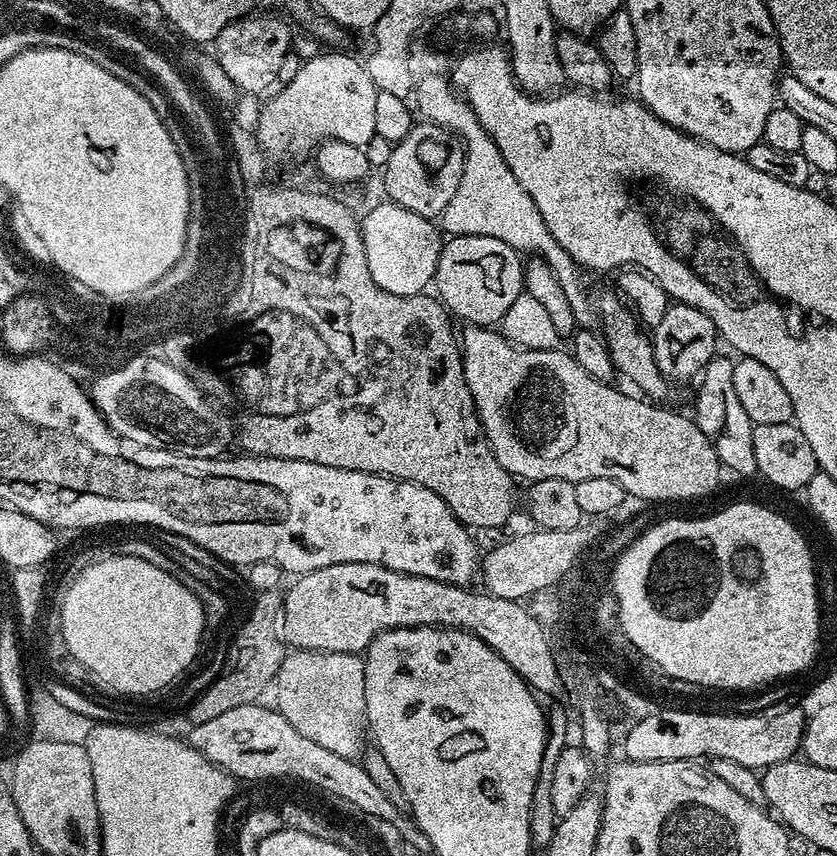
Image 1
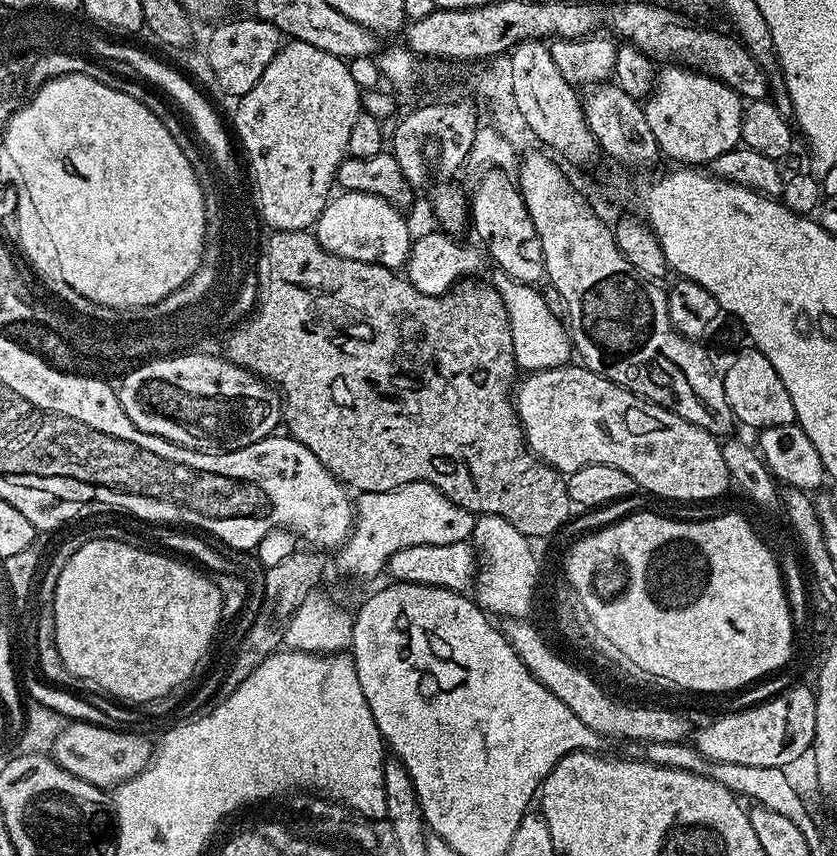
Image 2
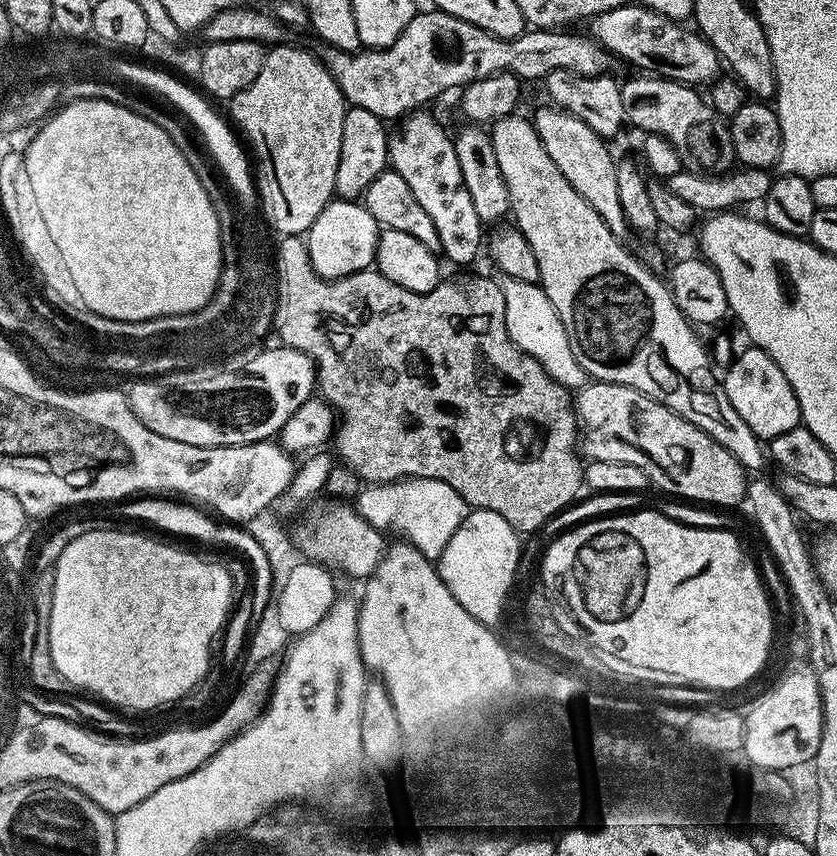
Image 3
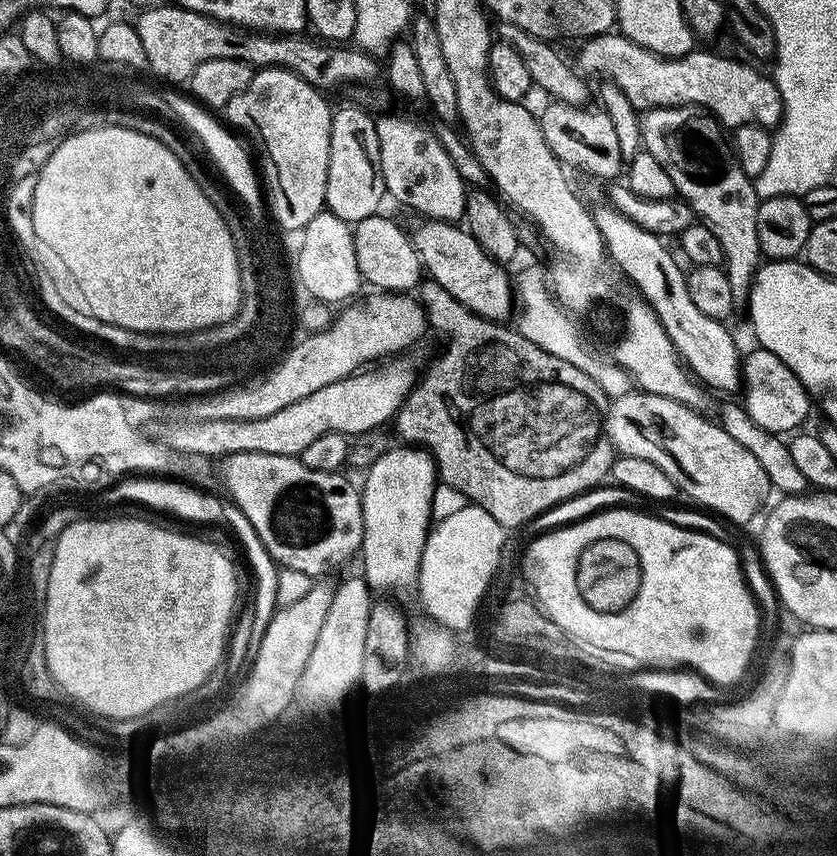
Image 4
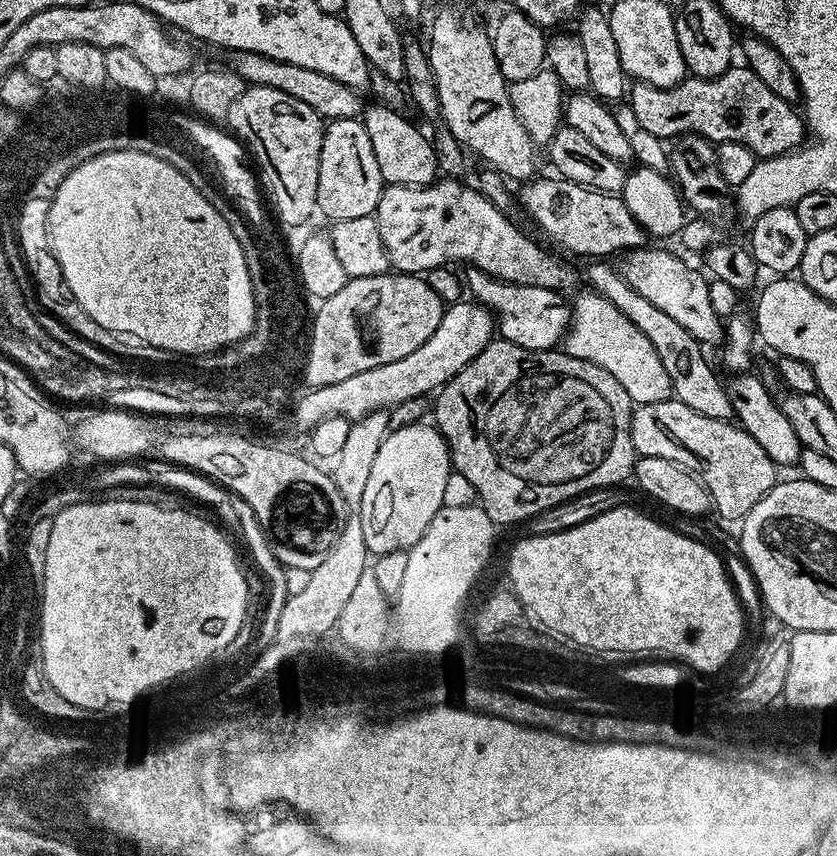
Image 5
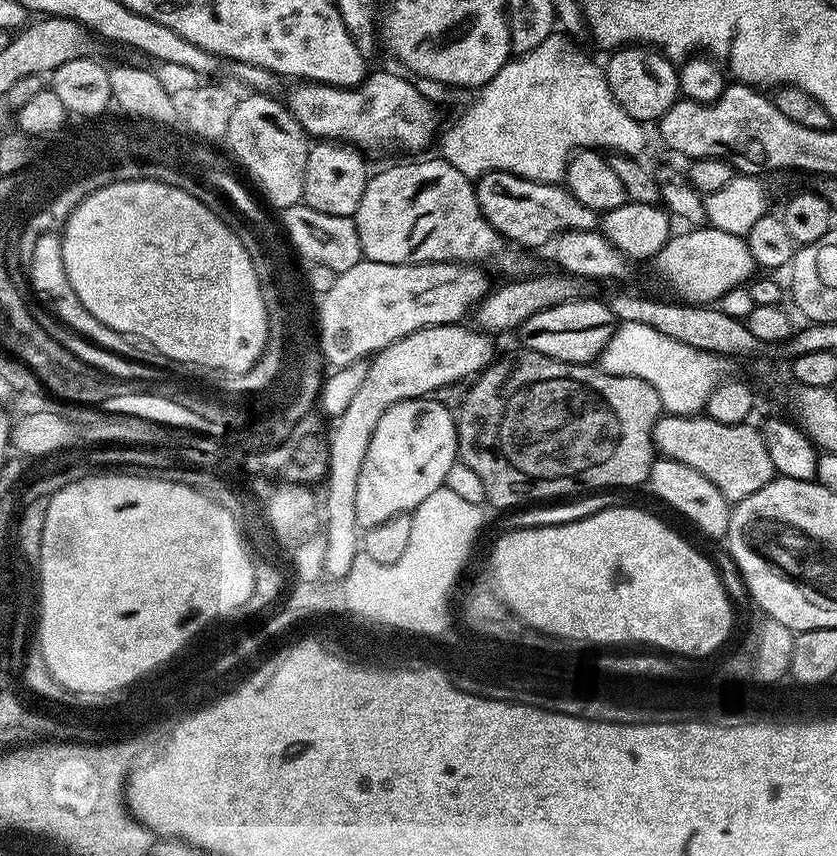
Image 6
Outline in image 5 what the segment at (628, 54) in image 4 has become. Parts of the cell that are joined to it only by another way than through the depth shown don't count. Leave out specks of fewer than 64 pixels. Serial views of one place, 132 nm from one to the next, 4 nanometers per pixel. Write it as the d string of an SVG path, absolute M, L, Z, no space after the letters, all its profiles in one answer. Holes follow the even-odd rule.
M731 66L720 77L712 80L686 78L673 88L659 88L649 84L633 83L630 103L638 116L638 123L650 134L661 138L678 136L705 136L717 145L738 142L757 158L784 156L792 152L806 136L806 120L793 105L773 94L746 66Z

